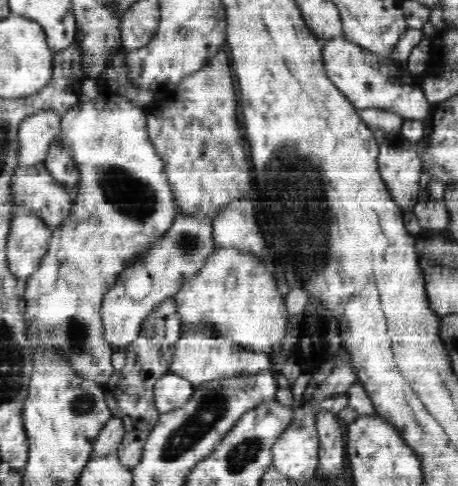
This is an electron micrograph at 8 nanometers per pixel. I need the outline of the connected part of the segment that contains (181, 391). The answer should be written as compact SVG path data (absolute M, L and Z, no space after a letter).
M166 373L155 386L155 406L160 414L169 413L192 399L194 385L176 373Z

